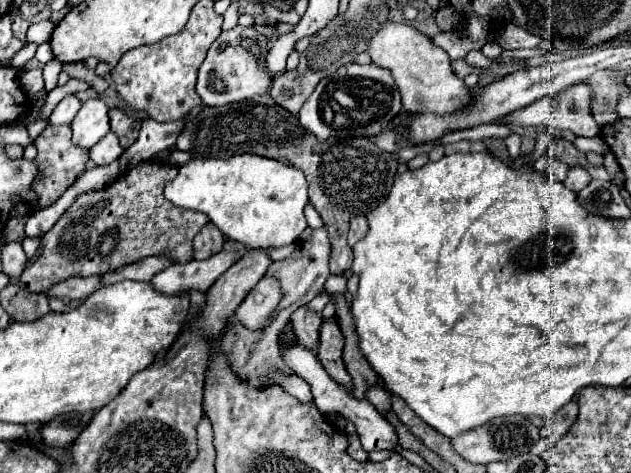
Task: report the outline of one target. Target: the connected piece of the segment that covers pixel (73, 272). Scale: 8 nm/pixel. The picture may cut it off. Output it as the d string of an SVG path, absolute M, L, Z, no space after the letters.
M143 161L111 185L81 193L63 217L43 235L39 257L27 263L19 285L31 293L45 293L59 281L85 277L85 267L87 277L103 275L149 255L161 255L173 263L193 261L193 237L209 223L209 219L201 211L187 211L167 203L163 187L177 173L177 165Z

